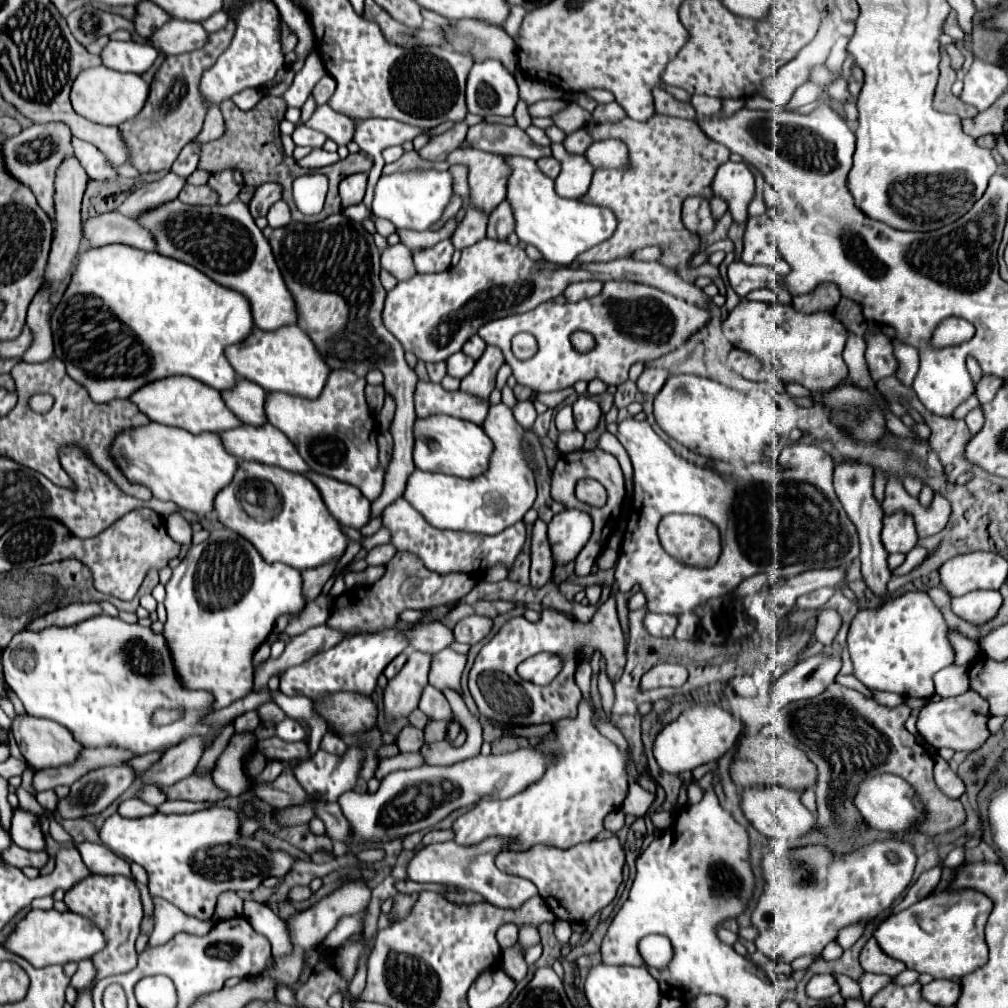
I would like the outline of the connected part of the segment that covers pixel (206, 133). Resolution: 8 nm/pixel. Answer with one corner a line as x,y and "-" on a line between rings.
213,105
211,110
208,110
203,124
203,130
195,138
201,146
207,142
219,139
225,132
225,120
221,113
221,108
218,105

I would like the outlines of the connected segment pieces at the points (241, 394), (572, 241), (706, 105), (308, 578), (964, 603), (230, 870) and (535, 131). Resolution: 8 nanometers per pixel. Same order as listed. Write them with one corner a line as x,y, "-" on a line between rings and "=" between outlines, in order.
239,378
239,384
231,388
231,392
221,392
223,402
227,408
239,416
245,424
251,426
263,426
267,422
265,418
265,390
259,388
257,384
251,384
249,380
=
505,156
505,160
511,168
507,178
507,202
515,212
515,234
521,242
533,244
545,260
555,264
571,264
581,252
601,244
615,232
617,218
609,208
559,196
553,180
539,172
535,160
523,156
=
691,96
691,104
695,106
697,114
701,114
701,116
715,116
723,108
723,100
709,98
709,96
=
323,564
323,568
311,568
307,572
301,572
303,574
303,594
307,602
315,600
321,594
325,582
333,576
335,568
337,564
=
975,590
965,596
953,598
951,604
953,604
953,612
959,618
963,618
969,624
983,626
997,616
1003,600
997,590
=
227,806
193,814
157,812
135,820
113,814
101,828
101,840
125,860
145,868
151,896
161,896
199,920
211,920
221,892
255,890
269,876
283,878
297,862
283,850
269,850
261,840
241,836
239,814
=
537,126
527,128
527,134
529,134
529,138
531,138
535,144
539,144
539,146
549,146
549,144
551,144
551,140
547,138
547,134
545,134
541,128
537,128

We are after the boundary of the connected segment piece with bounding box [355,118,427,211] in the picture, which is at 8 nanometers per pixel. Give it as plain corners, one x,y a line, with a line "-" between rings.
369,118
369,120
355,120
357,122
357,130
355,130
355,142
359,144
359,148
373,156
373,168
368,174
367,189
363,199
365,206
371,211
371,204
374,196
374,188
378,182
385,161
382,152
389,146
399,146
407,140
413,140
419,134
425,134
425,128
417,128
417,126
409,126
403,124
399,120
393,118

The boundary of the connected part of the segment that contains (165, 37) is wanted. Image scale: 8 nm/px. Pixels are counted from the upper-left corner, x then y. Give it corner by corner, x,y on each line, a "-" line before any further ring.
171,18
155,36
151,36
151,46
163,52
165,56
171,54
185,54
191,50
201,48
207,42
207,32
199,22
185,22

